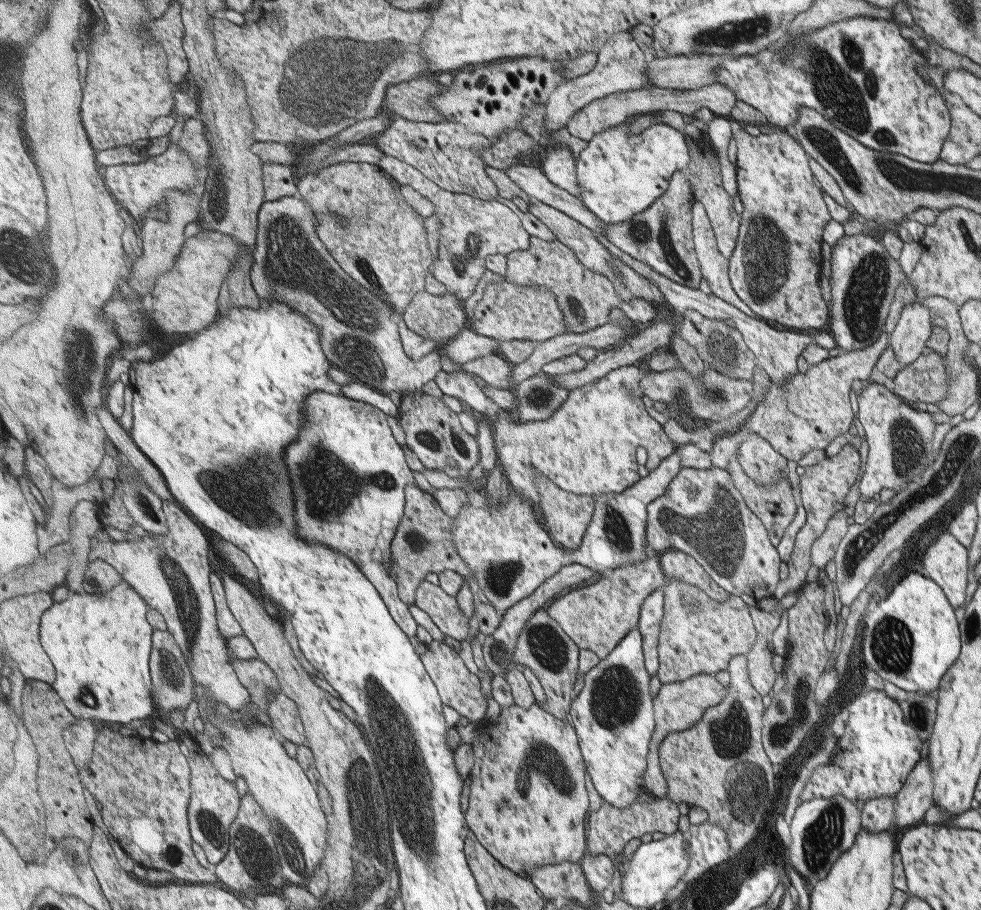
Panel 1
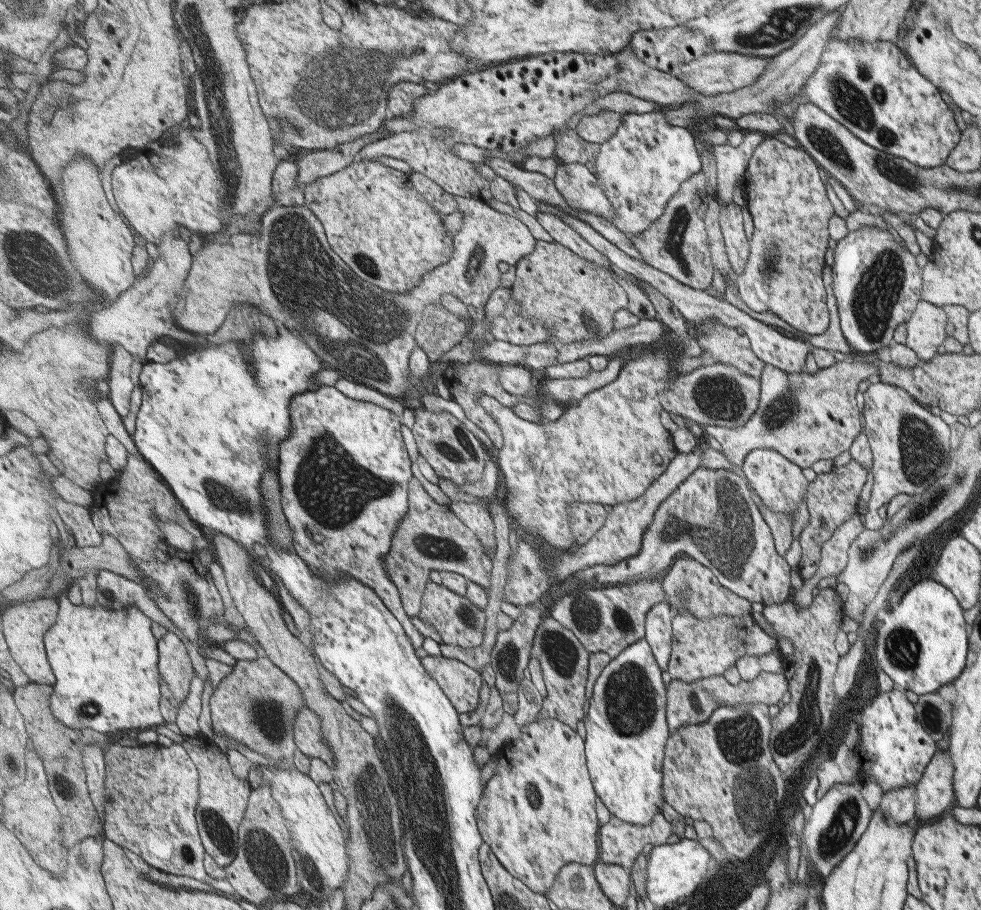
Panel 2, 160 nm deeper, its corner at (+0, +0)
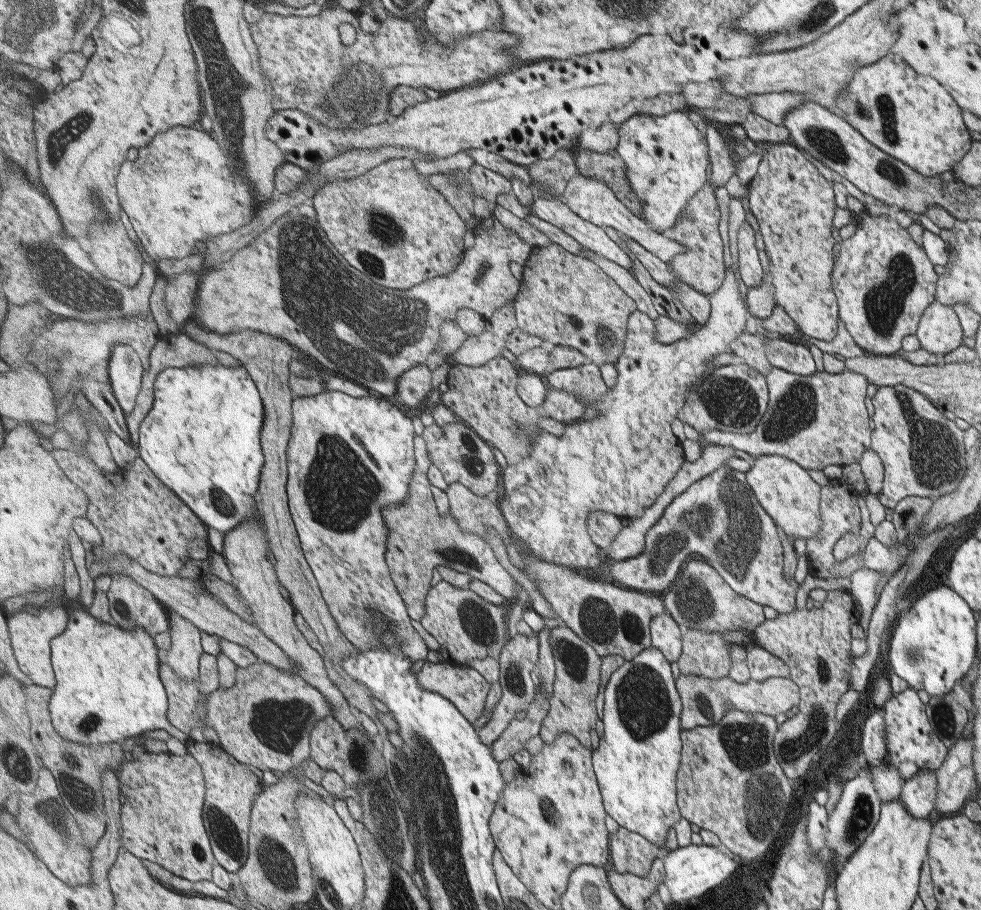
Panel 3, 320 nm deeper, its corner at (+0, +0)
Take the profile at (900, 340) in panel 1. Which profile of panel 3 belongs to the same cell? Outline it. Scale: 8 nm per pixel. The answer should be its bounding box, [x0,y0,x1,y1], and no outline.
[915,301,962,356]

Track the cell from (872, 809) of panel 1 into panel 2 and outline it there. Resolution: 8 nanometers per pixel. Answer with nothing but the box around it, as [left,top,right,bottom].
[877,784,915,823]

